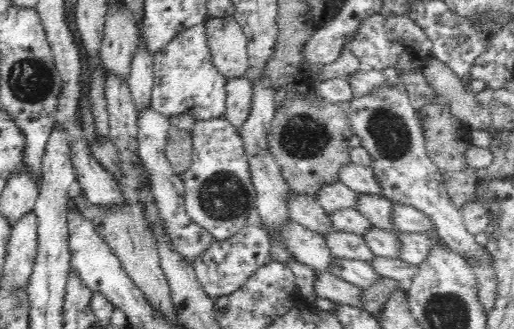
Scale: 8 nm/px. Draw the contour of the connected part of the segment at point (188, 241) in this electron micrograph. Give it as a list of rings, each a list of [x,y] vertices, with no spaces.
[[[147,106],[138,110],[137,125],[138,155],[149,173],[149,186],[151,186],[151,192],[153,192],[153,197],[159,209],[159,216],[162,220],[160,223],[172,240],[174,251],[181,255],[181,258],[185,258],[187,263],[193,263],[194,259],[199,257],[213,243],[214,238],[205,229],[193,224],[193,221],[187,216],[184,181],[181,175],[177,175],[172,170],[164,152],[171,126],[169,118],[155,111],[152,106]]]

